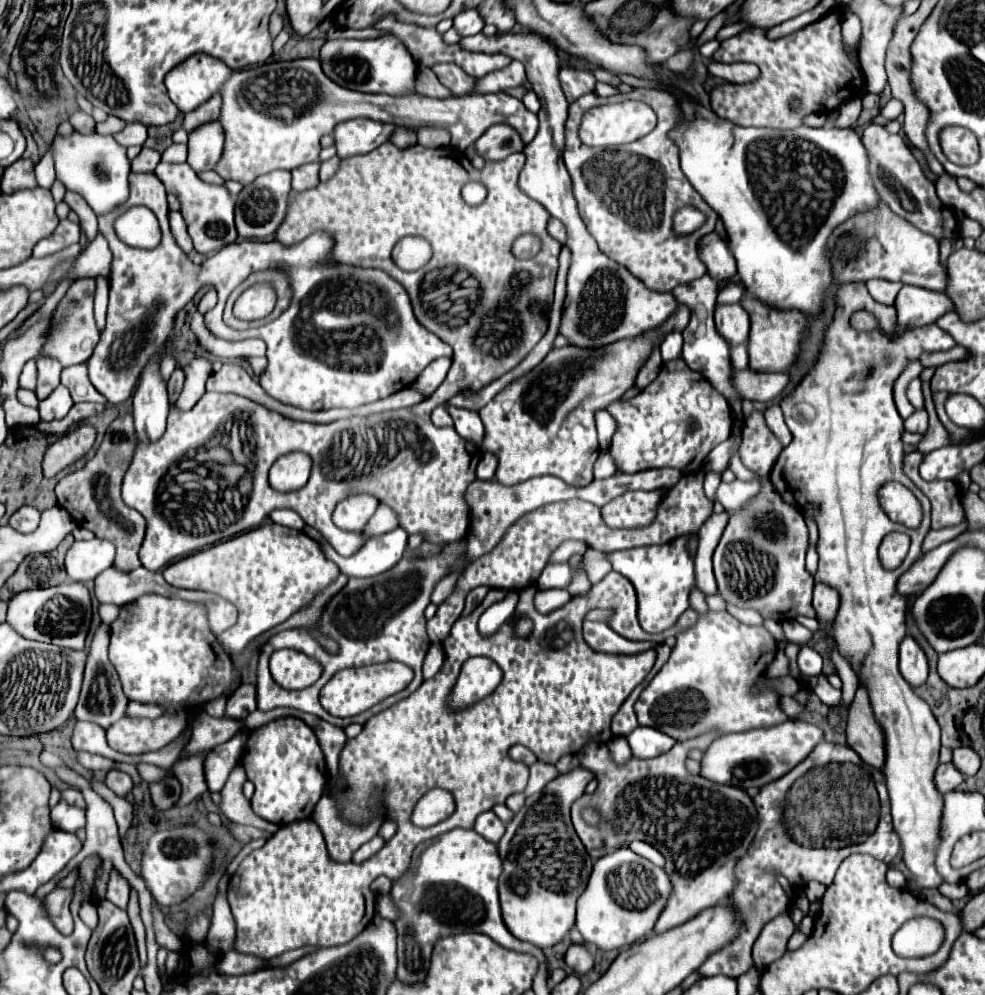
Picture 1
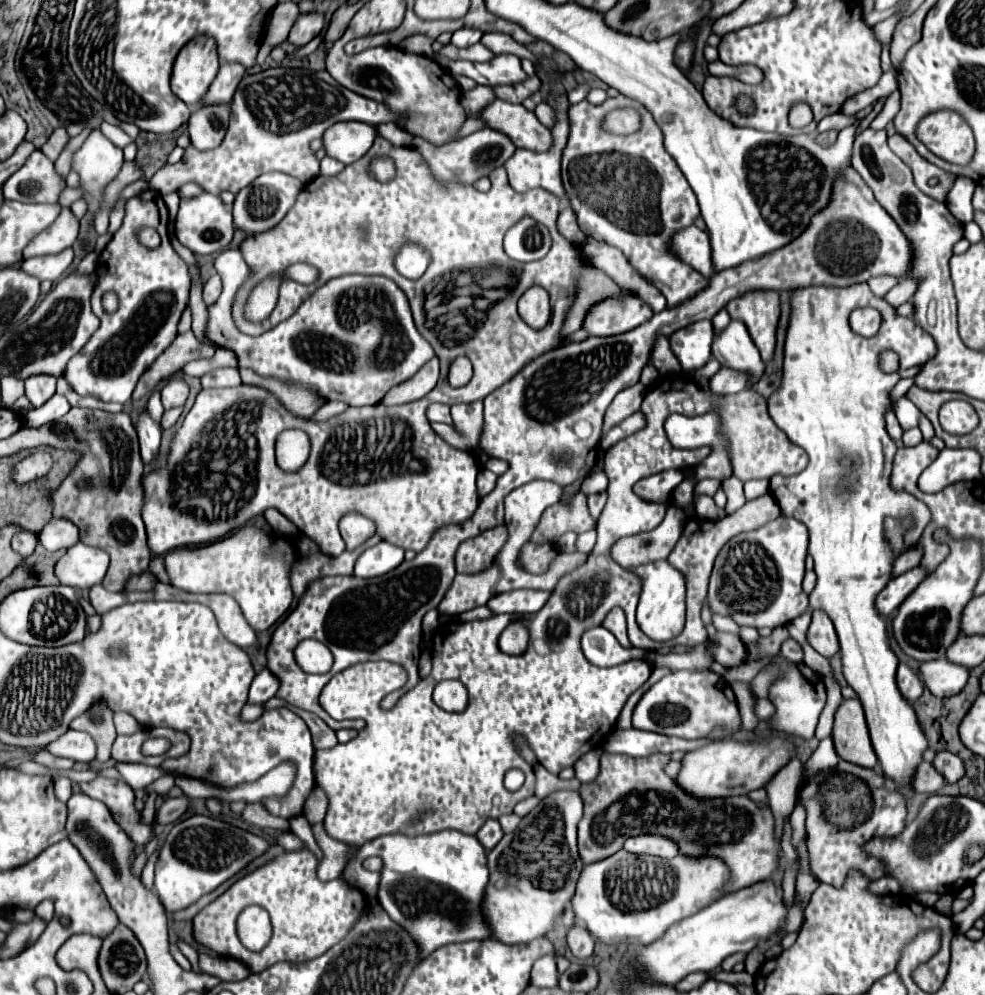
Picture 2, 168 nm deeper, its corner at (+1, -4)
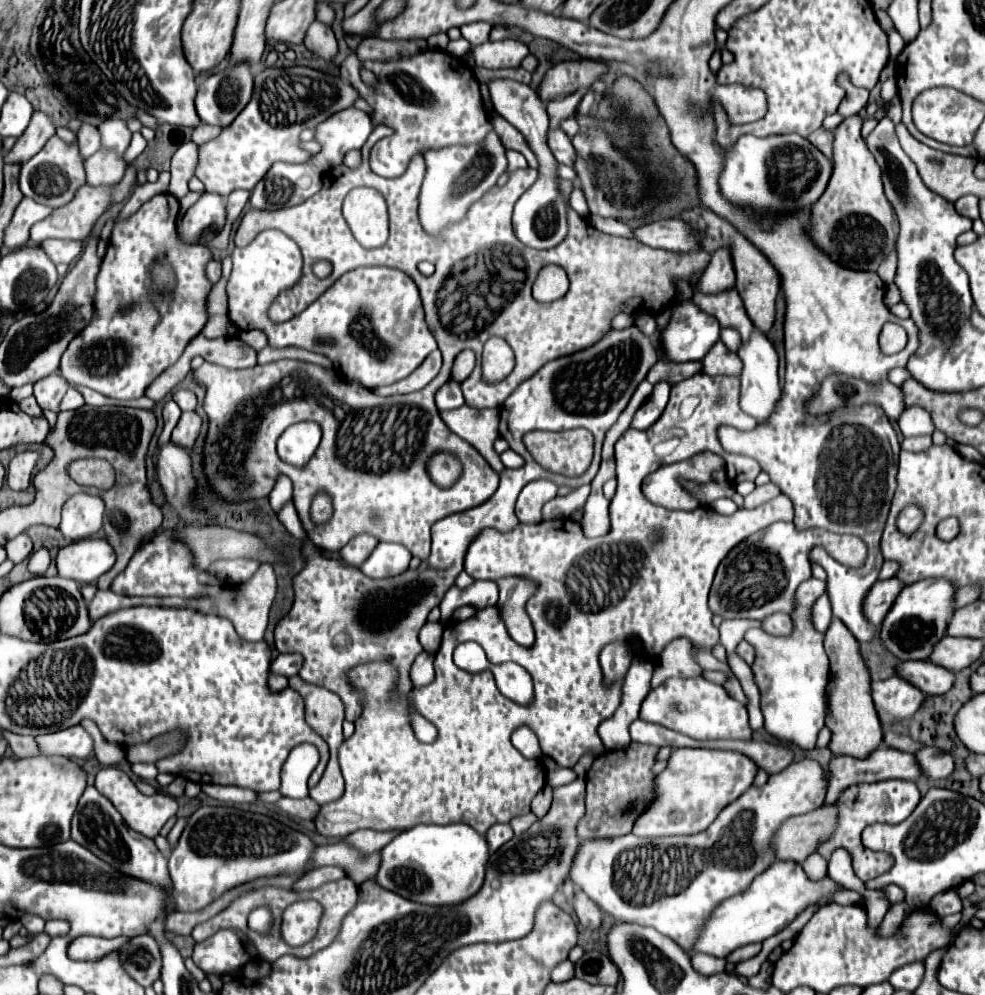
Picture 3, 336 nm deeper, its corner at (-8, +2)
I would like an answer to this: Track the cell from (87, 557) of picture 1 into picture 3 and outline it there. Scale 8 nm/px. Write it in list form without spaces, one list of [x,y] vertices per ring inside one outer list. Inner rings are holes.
[[[101,536],[71,542],[57,554],[59,576],[83,584],[97,582],[97,578],[107,570],[111,570],[113,564],[115,564],[115,550]]]

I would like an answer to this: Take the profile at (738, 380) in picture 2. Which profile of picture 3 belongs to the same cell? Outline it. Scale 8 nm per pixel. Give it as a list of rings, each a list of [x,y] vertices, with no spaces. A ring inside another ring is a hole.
[[[717,342],[701,362],[703,362],[703,372],[707,372],[709,376],[739,376],[741,374],[739,356],[731,352],[723,342]]]

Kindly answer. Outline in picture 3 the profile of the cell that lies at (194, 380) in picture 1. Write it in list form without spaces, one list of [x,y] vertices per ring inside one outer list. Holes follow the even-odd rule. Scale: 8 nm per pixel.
[[[183,412],[177,426],[173,428],[171,440],[183,448],[189,448],[197,438],[199,426],[201,426],[201,418],[195,412]]]

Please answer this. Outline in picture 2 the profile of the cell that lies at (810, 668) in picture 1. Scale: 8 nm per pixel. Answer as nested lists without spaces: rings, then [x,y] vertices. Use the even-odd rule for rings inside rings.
[[[788,638],[788,640],[782,642],[782,646],[780,646],[780,656],[784,656],[784,658],[790,660],[790,662],[796,662],[796,664],[804,660],[804,652],[802,652],[800,644],[798,644],[796,640],[792,640],[792,638]]]

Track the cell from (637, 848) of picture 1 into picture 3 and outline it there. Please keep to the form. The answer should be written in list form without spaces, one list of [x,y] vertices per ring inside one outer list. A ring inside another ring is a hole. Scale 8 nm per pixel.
[[[677,748],[669,756],[667,768],[655,778],[657,798],[635,822],[633,834],[641,838],[663,838],[693,836],[707,830],[727,804],[735,802],[747,788],[753,786],[757,770],[757,764],[741,752]]]

